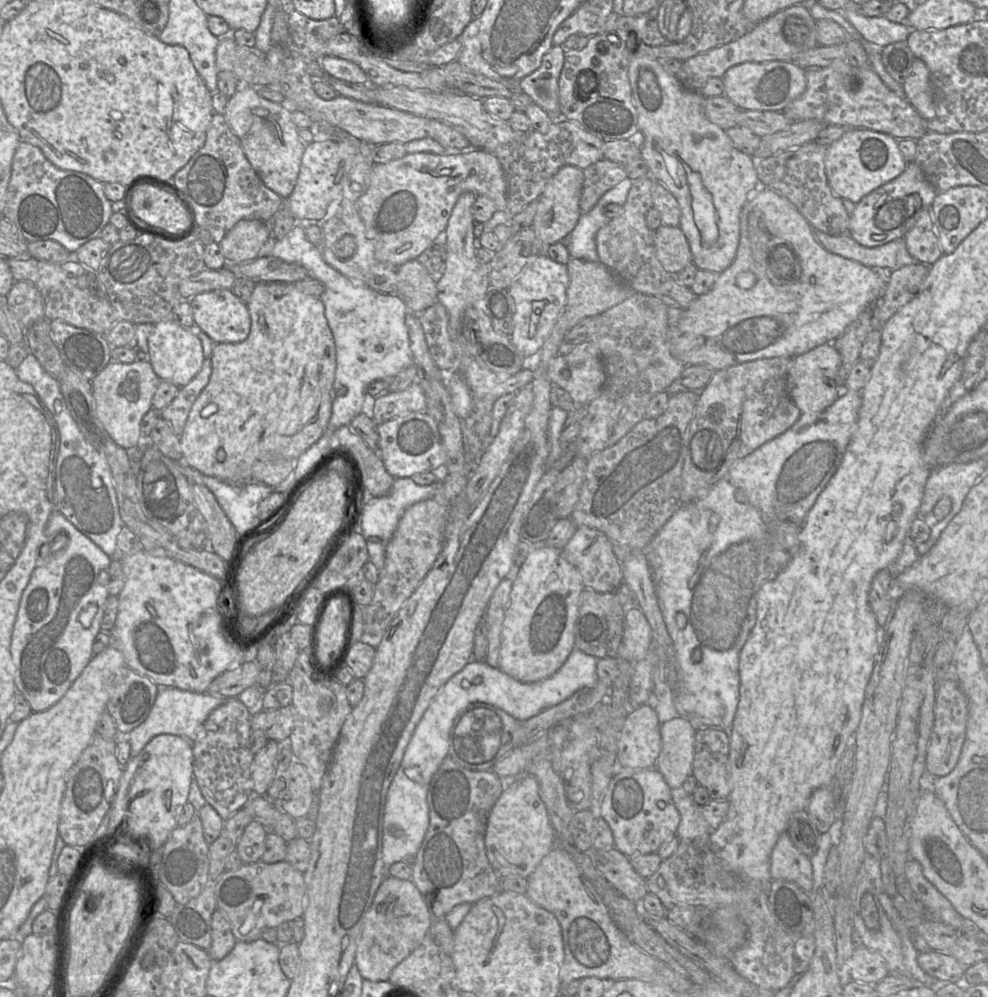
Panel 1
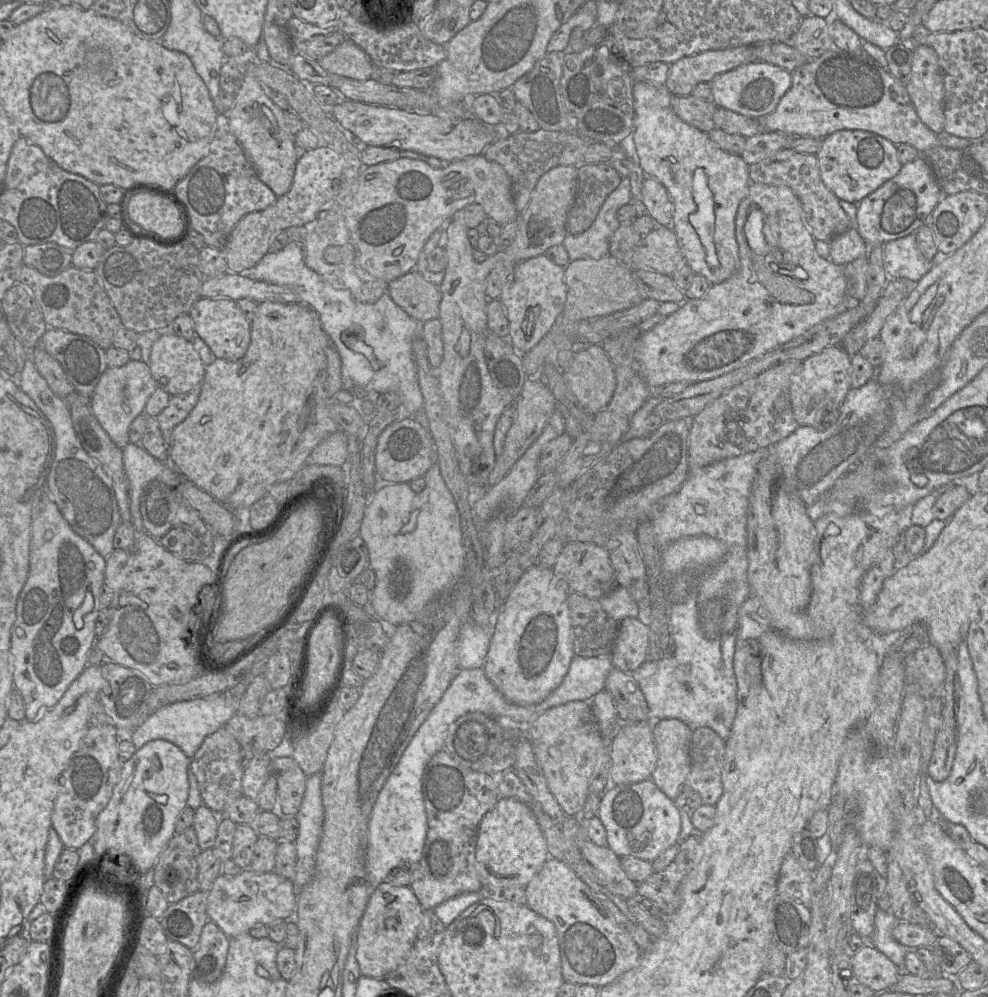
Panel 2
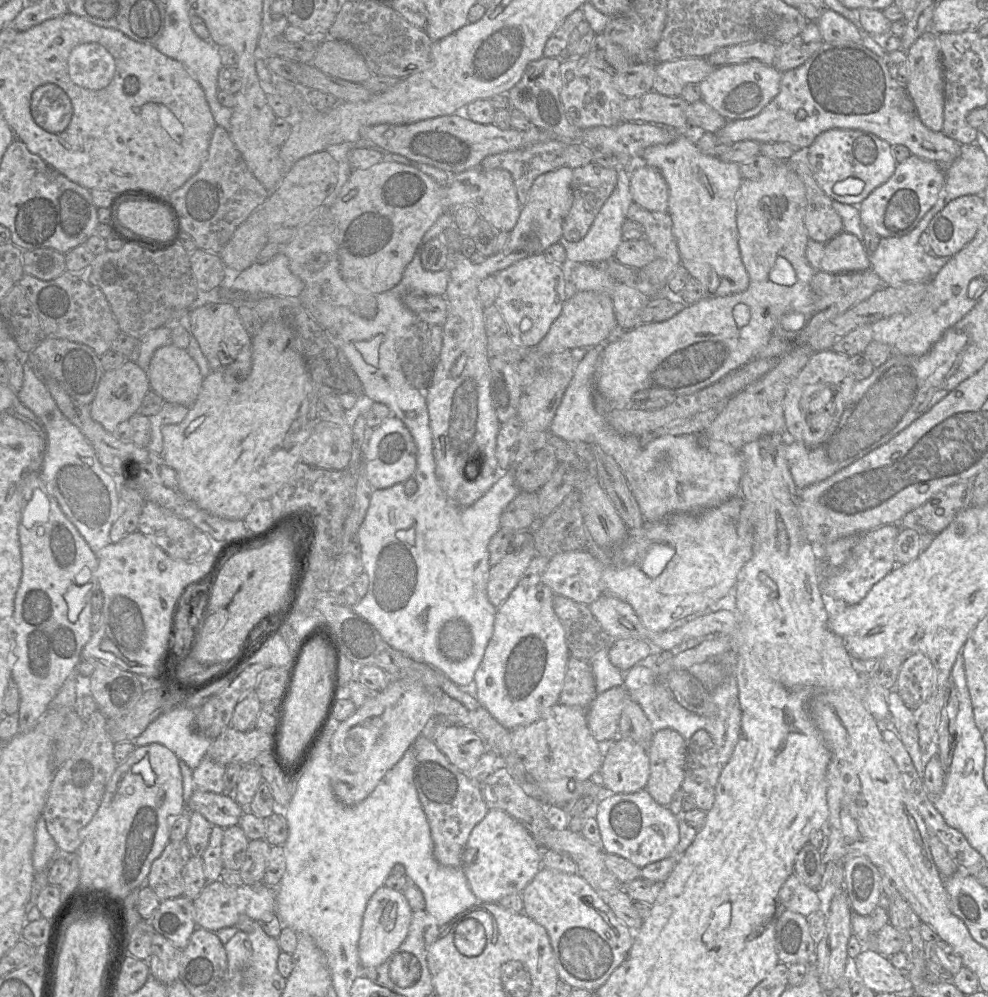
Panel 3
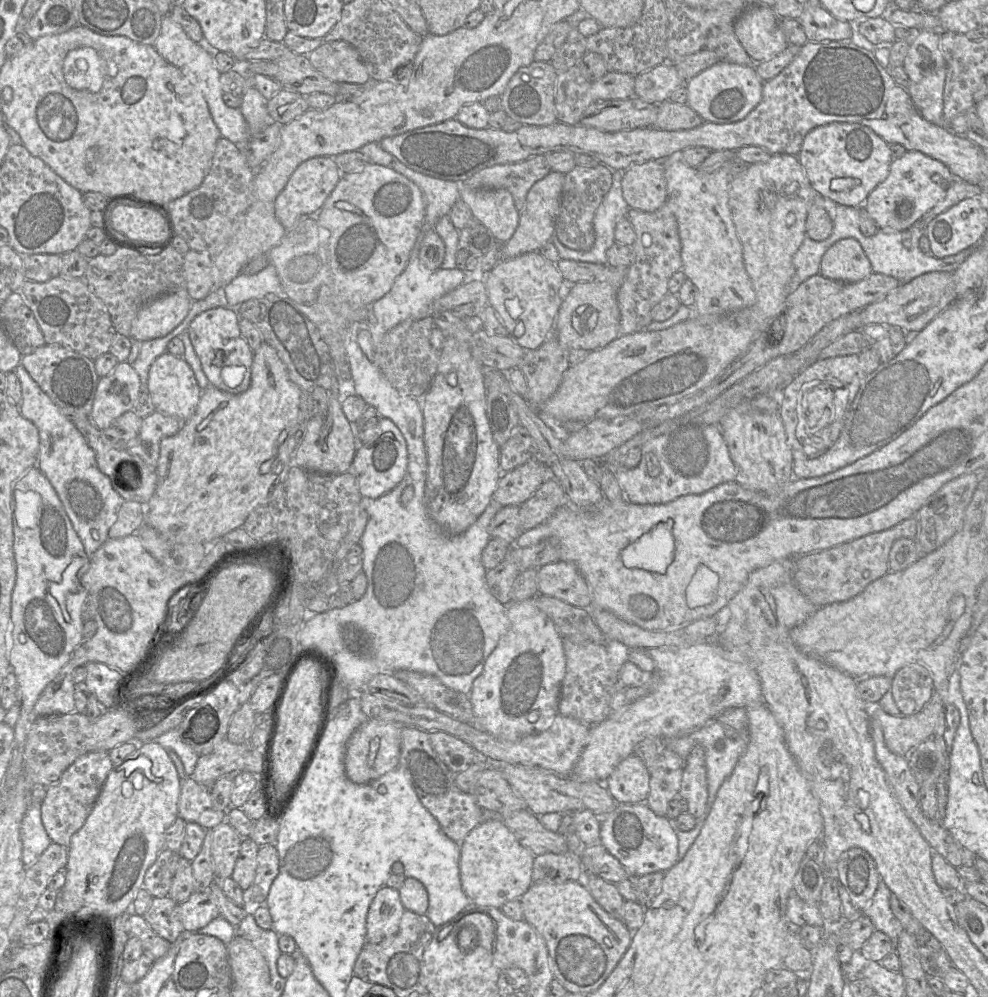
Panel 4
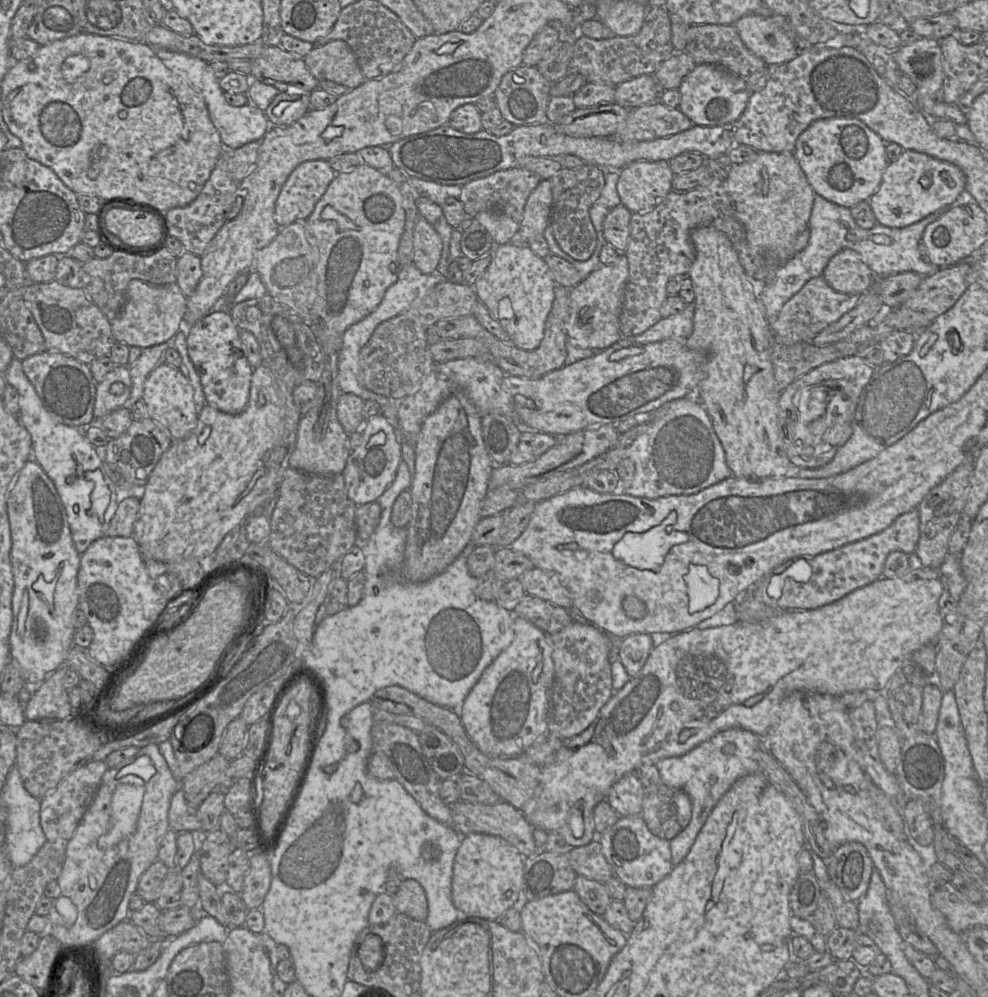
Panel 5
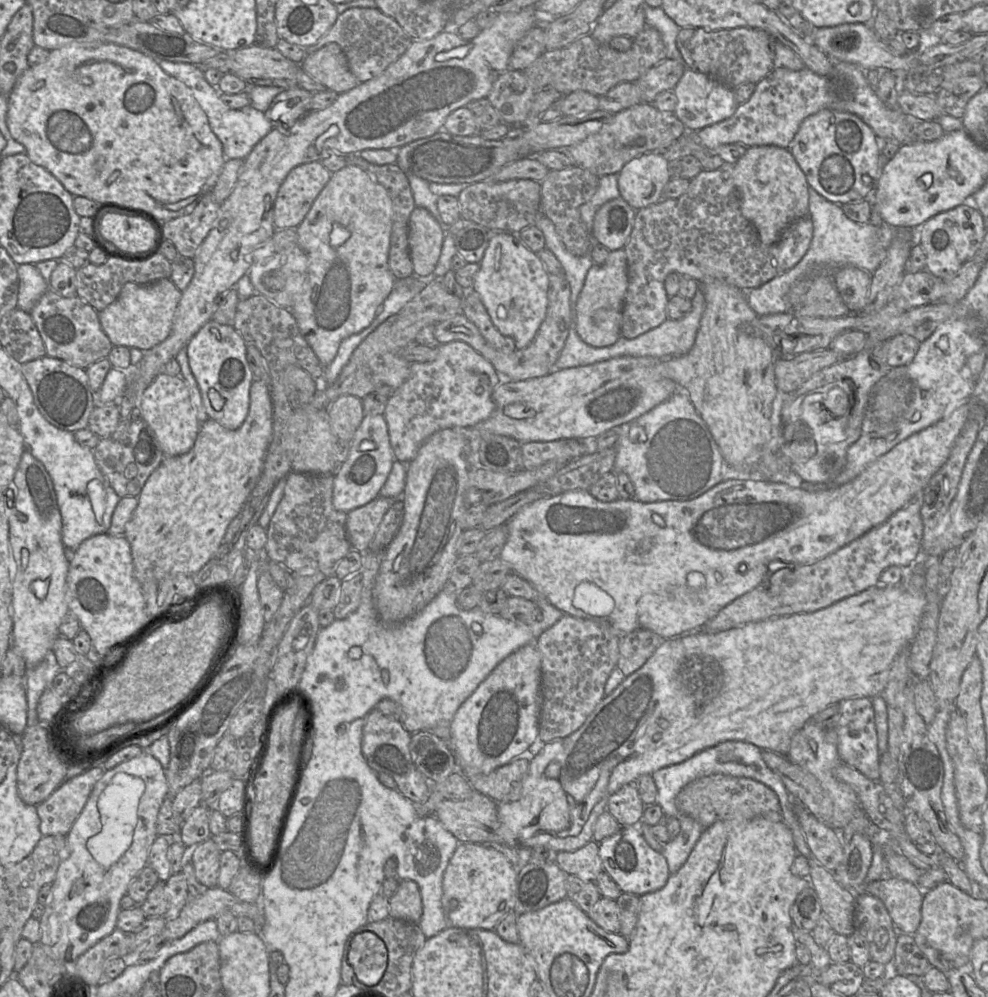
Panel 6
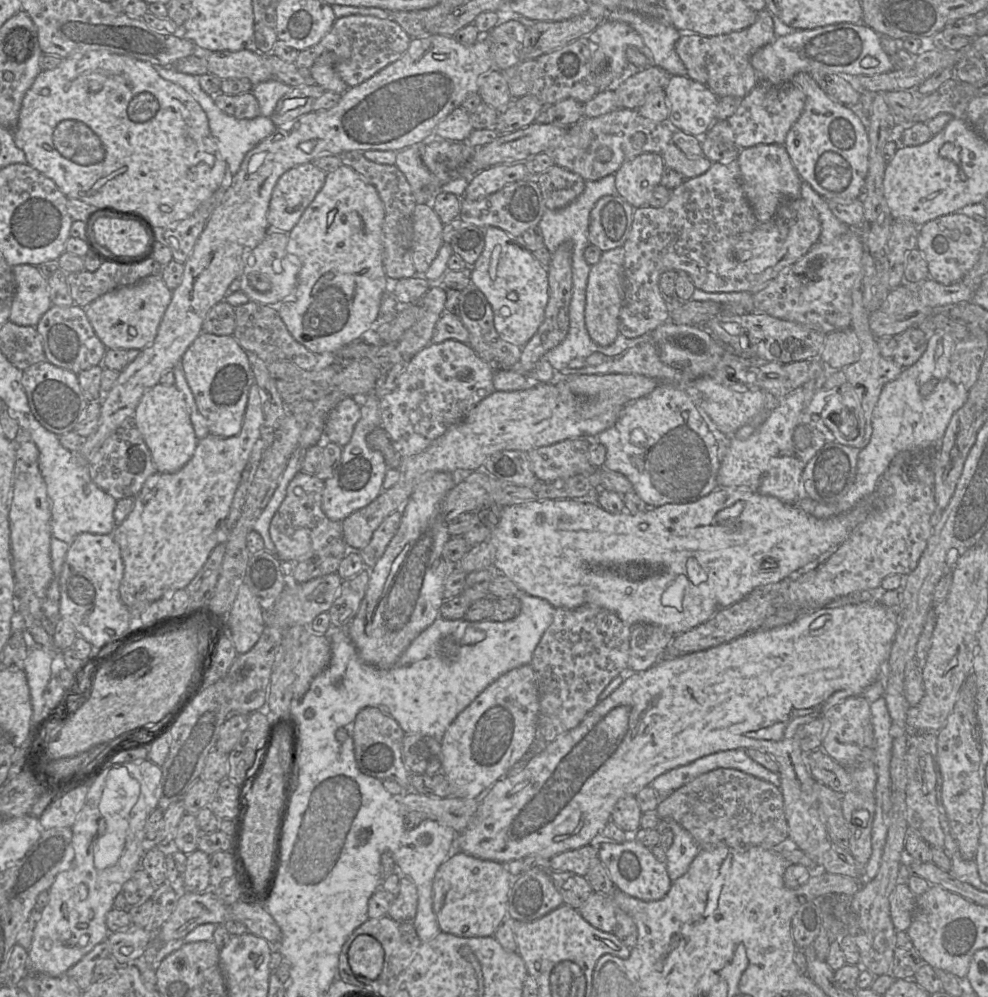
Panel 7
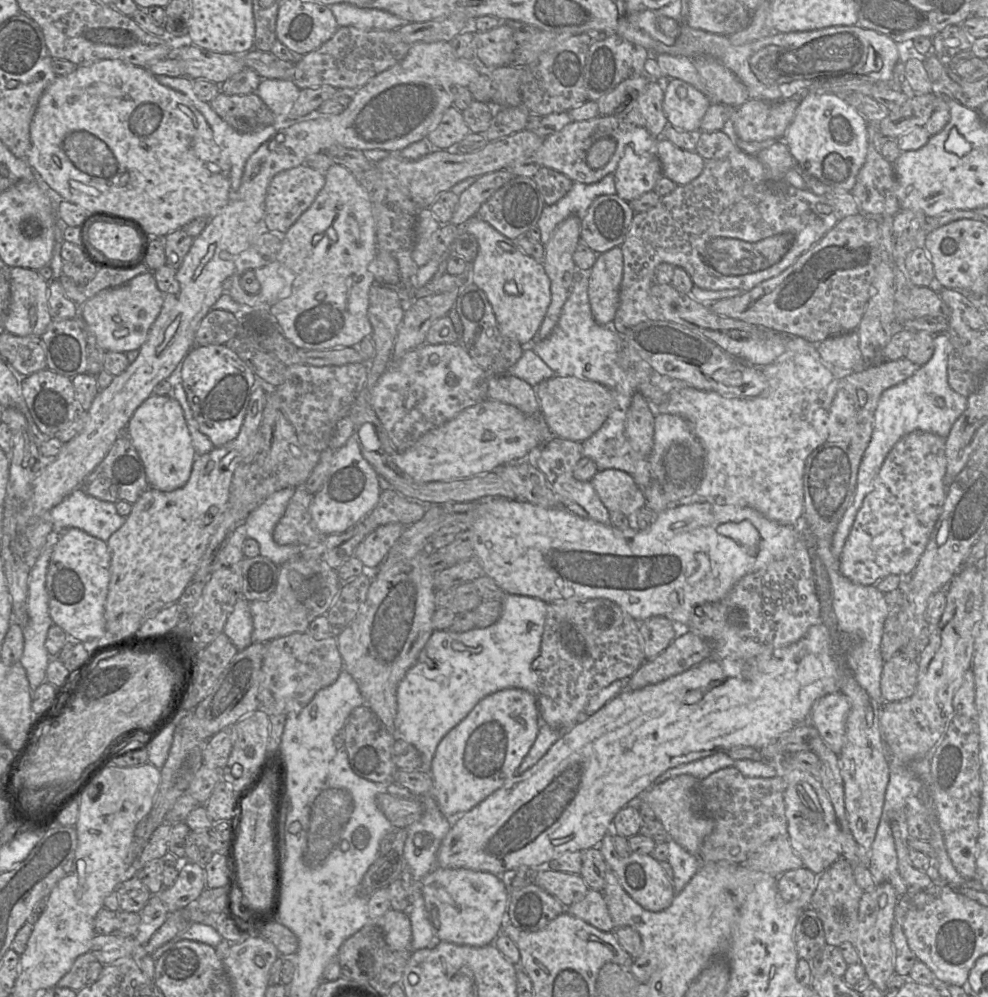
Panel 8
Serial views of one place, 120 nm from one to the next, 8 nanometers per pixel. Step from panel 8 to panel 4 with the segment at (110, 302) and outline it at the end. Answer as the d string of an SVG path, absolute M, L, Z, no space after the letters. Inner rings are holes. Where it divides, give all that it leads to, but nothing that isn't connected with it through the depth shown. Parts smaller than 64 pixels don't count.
M187 292L167 294L149 301L139 309L130 338L143 342L166 336L185 319L192 302Z

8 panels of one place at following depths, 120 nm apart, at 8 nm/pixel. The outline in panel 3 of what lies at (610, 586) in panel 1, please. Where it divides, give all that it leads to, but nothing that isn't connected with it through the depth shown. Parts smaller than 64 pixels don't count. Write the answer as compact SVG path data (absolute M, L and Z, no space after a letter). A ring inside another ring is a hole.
M588 550L568 551L557 554L550 559L541 583L548 586L554 594L590 605L603 594L602 570L603 564Z

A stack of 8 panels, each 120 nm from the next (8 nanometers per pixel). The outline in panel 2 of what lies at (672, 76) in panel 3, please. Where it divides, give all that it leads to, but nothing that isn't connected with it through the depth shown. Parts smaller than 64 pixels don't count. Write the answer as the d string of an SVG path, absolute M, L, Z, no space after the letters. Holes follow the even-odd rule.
M745 45L684 57L670 65L665 87L674 96L690 96L697 84L711 82L717 75L759 61L759 55L759 45Z

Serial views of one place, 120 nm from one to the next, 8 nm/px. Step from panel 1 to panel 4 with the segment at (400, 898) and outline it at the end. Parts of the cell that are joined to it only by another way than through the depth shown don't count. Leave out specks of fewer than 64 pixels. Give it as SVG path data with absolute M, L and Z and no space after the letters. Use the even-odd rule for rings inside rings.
M381 887L373 898L366 920L366 942L379 943L394 935L398 929L405 908L399 890Z

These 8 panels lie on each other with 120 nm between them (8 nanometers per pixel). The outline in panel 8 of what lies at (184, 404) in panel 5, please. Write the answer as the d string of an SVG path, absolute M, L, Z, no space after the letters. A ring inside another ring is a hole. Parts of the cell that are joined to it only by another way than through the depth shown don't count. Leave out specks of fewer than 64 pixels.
M172 395L148 397L130 418L126 435L142 460L150 487L169 492L187 483L196 453L183 409Z

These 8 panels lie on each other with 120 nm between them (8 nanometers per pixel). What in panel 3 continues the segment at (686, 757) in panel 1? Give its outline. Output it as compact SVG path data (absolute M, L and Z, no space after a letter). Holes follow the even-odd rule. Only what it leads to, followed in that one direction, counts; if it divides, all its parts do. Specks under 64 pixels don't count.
M675 730L654 732L648 747L650 776L646 790L662 806L668 806L685 776L687 741Z

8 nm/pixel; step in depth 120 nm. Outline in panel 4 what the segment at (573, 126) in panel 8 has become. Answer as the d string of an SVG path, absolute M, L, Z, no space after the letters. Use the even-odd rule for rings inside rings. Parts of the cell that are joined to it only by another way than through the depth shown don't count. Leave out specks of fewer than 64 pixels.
M668 100L659 104L657 118L650 127L666 131L686 130L696 128L703 122L701 116L687 103L678 104Z

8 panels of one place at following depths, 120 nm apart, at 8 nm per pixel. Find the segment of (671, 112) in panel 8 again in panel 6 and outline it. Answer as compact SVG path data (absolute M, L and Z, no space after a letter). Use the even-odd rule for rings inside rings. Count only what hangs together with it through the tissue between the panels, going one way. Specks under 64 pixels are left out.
M686 69L673 92L677 98L675 116L684 124L688 132L696 132L707 126L731 117L737 109L734 90L710 76Z

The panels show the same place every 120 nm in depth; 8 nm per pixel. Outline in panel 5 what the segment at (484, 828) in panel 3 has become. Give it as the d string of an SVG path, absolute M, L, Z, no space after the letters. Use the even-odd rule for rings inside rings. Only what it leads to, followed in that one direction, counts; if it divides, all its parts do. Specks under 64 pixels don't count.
M471 833L462 836L461 845L456 853L452 875L452 900L461 915L478 917L486 920L498 920L511 907L522 902L524 883L524 860L519 851L501 837Z

